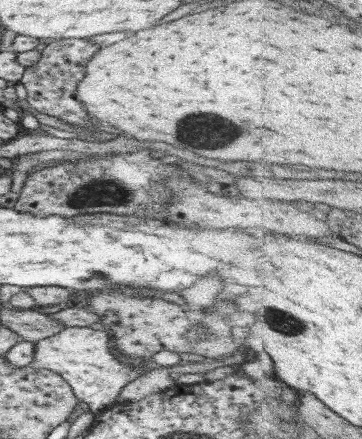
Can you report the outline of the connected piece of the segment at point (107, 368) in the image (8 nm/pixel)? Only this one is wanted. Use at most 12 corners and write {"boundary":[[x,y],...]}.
{"boundary":[[67,326],[34,343],[60,375],[97,413],[148,364],[121,363],[106,331]]}

